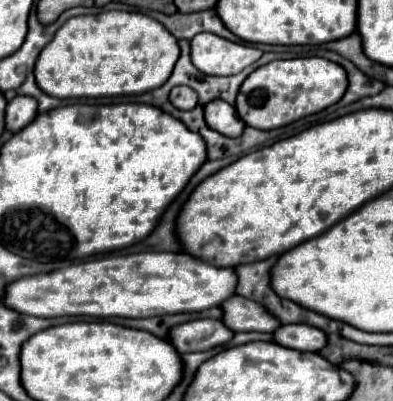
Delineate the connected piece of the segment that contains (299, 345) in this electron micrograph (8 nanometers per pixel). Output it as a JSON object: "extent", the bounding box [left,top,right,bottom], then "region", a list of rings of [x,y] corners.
{"extent":[274,325,328,351],"region":[[[284,325],[274,333],[274,341],[296,351],[320,351],[328,343],[326,333],[310,325]]]}

